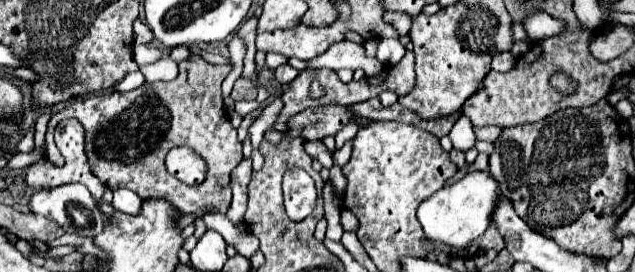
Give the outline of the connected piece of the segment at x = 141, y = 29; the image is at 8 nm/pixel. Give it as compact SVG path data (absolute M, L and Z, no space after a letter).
M137 19L135 21L135 43L151 43L151 41L153 41L151 29Z

